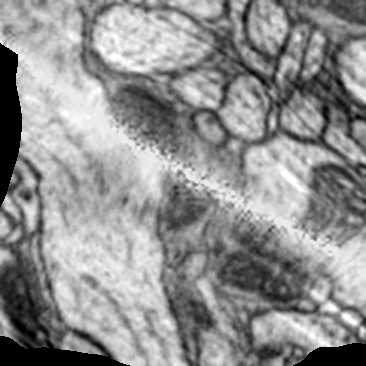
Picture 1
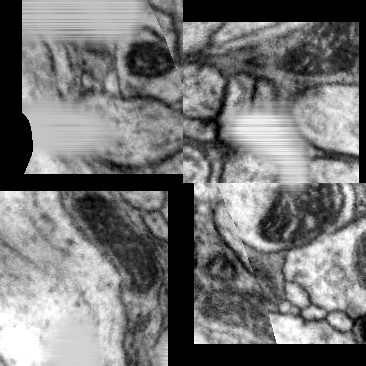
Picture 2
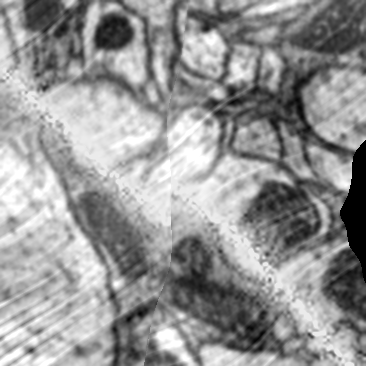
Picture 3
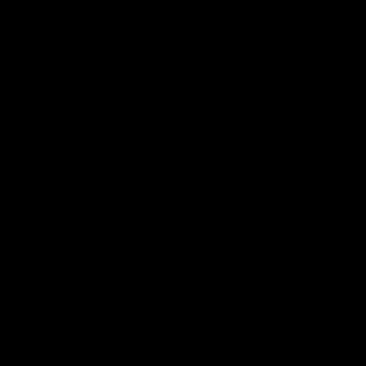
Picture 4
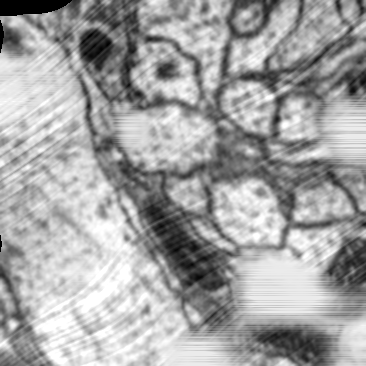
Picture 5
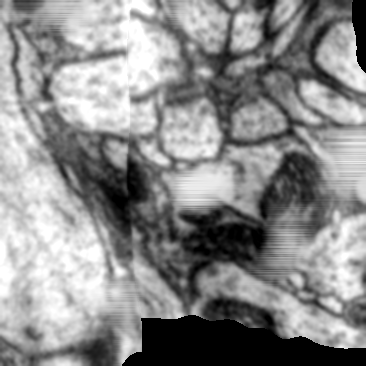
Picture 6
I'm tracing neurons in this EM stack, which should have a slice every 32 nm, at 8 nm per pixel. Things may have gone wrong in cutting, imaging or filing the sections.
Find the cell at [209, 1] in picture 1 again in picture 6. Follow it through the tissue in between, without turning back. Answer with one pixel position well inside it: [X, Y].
[106, 22]

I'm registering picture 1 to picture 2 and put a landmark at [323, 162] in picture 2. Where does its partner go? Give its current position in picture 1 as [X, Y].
[363, 121]

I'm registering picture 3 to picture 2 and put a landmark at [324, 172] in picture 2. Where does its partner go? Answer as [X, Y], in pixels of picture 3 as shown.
[322, 161]

